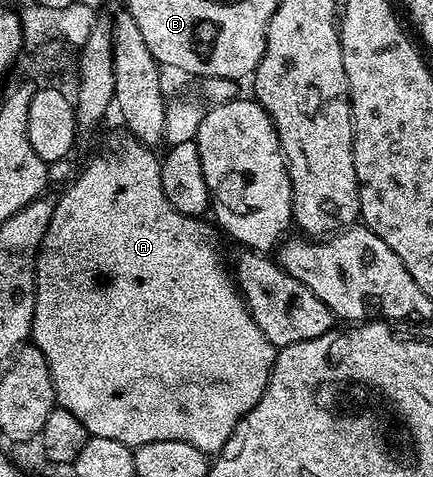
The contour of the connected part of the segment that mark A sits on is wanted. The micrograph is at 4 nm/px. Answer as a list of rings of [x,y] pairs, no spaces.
[[[137,140],[129,142],[109,157],[94,158],[81,171],[80,178],[61,197],[55,198],[54,215],[46,227],[40,253],[36,256],[36,302],[30,341],[40,348],[42,355],[46,355],[50,375],[54,379],[57,406],[74,415],[89,437],[118,439],[118,443],[133,447],[155,441],[181,441],[198,447],[198,451],[203,453],[220,455],[225,452],[224,444],[231,439],[232,432],[234,437],[248,412],[256,406],[258,399],[262,399],[278,349],[266,339],[251,317],[229,270],[220,266],[220,257],[212,242],[213,226],[203,225],[203,220],[187,217],[170,207],[162,191],[161,160],[155,157],[156,153],[151,148]]]

